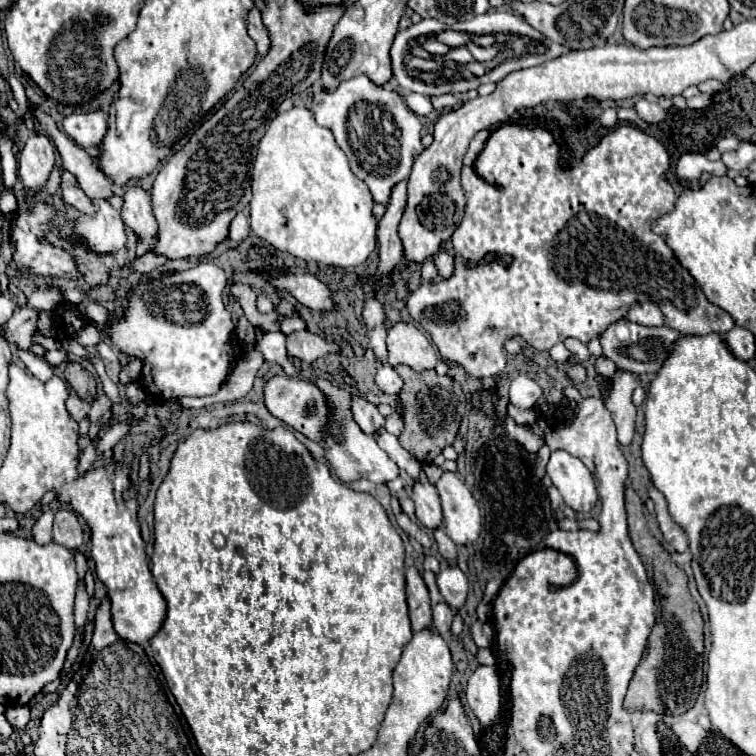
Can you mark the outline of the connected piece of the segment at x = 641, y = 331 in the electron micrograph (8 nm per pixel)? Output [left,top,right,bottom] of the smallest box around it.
[601,320,681,374]

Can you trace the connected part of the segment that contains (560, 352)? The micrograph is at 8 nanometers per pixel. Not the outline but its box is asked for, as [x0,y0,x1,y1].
[549,344,573,364]

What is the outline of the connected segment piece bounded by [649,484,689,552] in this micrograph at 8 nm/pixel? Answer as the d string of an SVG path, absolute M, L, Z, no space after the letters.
M651 484L649 486L649 498L655 502L655 516L657 516L657 522L659 522L659 528L663 532L663 538L669 546L673 546L677 552L685 552L689 548L689 542L687 542L687 536L683 534L683 530L671 520L669 512L667 512L667 502L663 498L663 494Z

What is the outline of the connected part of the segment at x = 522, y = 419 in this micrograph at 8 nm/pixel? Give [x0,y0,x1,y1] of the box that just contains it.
[507,403,539,425]

